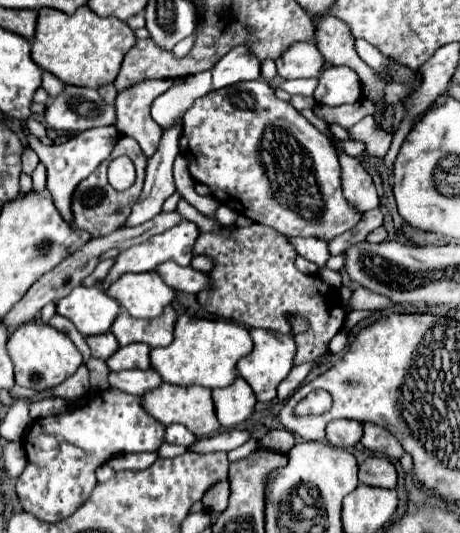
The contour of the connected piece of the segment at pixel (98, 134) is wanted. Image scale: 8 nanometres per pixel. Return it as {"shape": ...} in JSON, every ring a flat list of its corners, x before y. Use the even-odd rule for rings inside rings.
{"shape":[[112,125,112,127,98,127,98,129,88,129,88,131,84,131,84,133,76,133,76,135,72,135,68,141,64,141,64,143,60,143,60,145,52,145,52,147,48,147,48,145,44,145,42,141,38,141,34,135,30,135,28,131,26,131,26,135,28,135,28,143,30,143,30,147,38,153,38,157,40,157,40,161,46,165,46,171,48,171,48,191,50,191,50,195,52,195,52,199,54,199,54,203,56,203,56,207,58,207,58,211,62,213,62,217,66,217,66,221,72,221,72,211,70,211,70,199,72,199,72,193,74,193,74,189,76,189,76,185,82,181,82,179,86,179,104,159,108,159,110,157,110,153,112,153,112,149,114,149,114,145,118,143,118,127,116,125]]}

